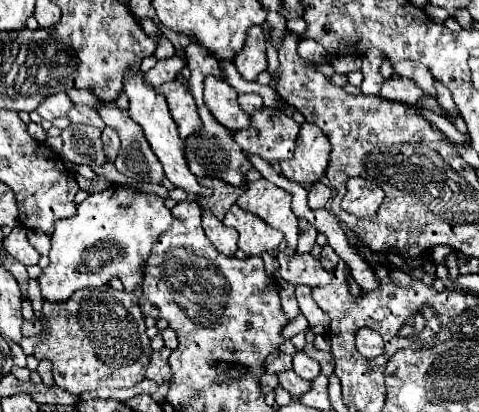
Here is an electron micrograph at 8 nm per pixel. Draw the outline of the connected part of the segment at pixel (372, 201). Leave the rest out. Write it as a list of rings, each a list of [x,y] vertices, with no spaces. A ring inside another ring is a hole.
[[[357,176],[357,178],[347,180],[347,194],[345,194],[341,206],[343,206],[343,210],[347,210],[349,214],[355,214],[359,218],[373,218],[383,202],[383,198],[385,198],[385,192],[377,184]]]

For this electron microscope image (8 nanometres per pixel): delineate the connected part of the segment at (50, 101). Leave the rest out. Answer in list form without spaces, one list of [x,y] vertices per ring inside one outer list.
[[[59,92],[59,94],[53,94],[53,96],[45,98],[45,100],[39,104],[37,112],[41,114],[43,120],[55,120],[55,118],[59,118],[59,116],[65,116],[69,108],[71,108],[71,100],[67,98],[67,94]]]

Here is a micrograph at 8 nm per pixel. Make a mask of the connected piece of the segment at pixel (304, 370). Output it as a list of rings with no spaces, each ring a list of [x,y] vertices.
[[[297,352],[293,356],[293,370],[303,380],[315,380],[319,376],[319,364],[305,352]]]

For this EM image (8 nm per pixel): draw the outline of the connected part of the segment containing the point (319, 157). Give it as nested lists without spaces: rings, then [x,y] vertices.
[[[305,122],[299,130],[295,156],[289,160],[281,160],[281,174],[299,184],[313,184],[325,178],[325,170],[329,166],[329,140],[315,124]]]

